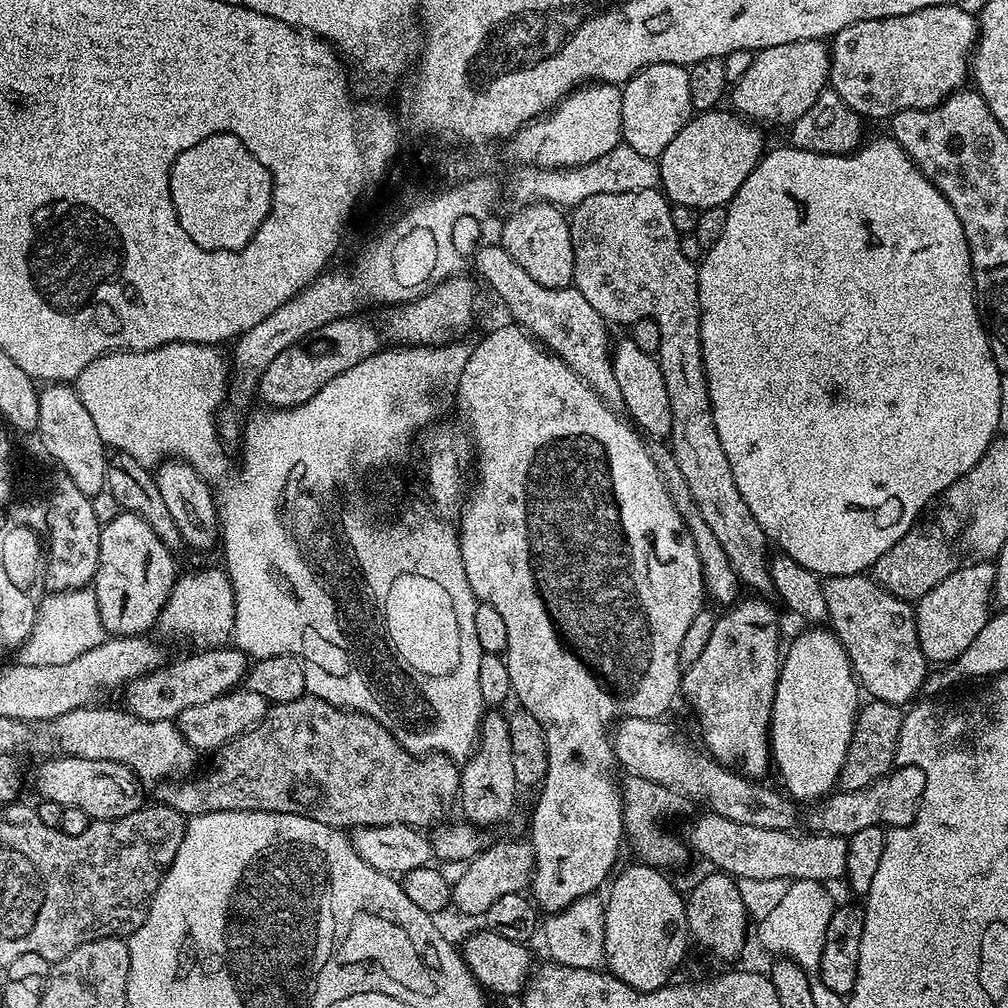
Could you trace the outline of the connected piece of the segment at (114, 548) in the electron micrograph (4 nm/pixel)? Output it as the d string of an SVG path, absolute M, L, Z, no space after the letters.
M121 511L101 527L94 591L98 614L109 637L142 636L157 627L170 590L178 579L172 556L154 530L134 513Z

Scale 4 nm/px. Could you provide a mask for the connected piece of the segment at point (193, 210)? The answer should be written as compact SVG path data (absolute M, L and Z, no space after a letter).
M236 135L204 138L176 156L168 185L179 225L190 240L211 252L240 251L257 232L272 205L268 168Z

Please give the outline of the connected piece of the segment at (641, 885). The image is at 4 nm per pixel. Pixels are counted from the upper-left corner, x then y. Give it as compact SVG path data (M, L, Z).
M639 862L622 868L606 888L604 964L607 971L626 982L626 986L653 992L673 979L672 971L688 952L690 933L686 900L661 869Z

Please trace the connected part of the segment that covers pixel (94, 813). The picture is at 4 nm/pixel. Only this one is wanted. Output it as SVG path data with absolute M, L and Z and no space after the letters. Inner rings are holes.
M62 755L45 760L48 761L36 772L36 792L40 800L60 803L64 809L82 810L89 821L126 818L126 814L134 814L145 807L140 777L122 766L122 762Z

